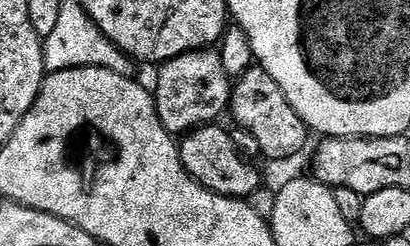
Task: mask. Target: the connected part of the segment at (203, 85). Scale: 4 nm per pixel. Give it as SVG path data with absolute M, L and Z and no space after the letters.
M207 48L181 54L161 63L157 70L158 83L152 86L154 106L158 109L160 120L168 133L175 136L185 136L200 126L217 123L221 119L218 117L227 113L232 93L232 79L228 76L228 72L224 72L224 60L217 49Z

